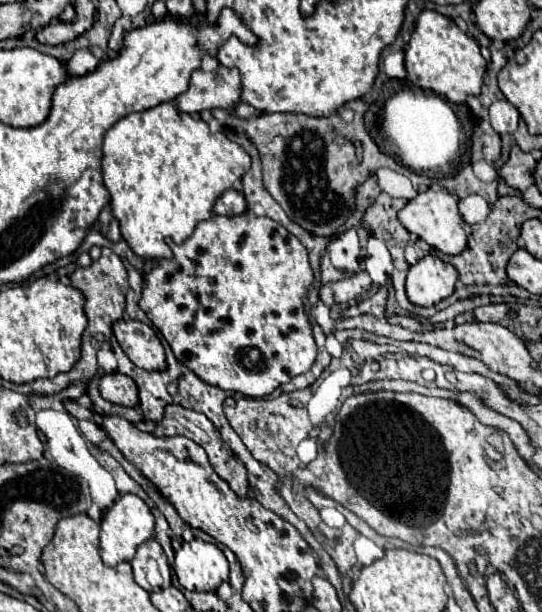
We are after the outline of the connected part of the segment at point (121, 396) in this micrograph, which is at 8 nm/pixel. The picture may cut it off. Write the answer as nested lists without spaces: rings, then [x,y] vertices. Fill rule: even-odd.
[[[122,373],[104,375],[100,379],[100,393],[106,401],[112,401],[122,407],[136,407],[138,405],[136,383]]]

